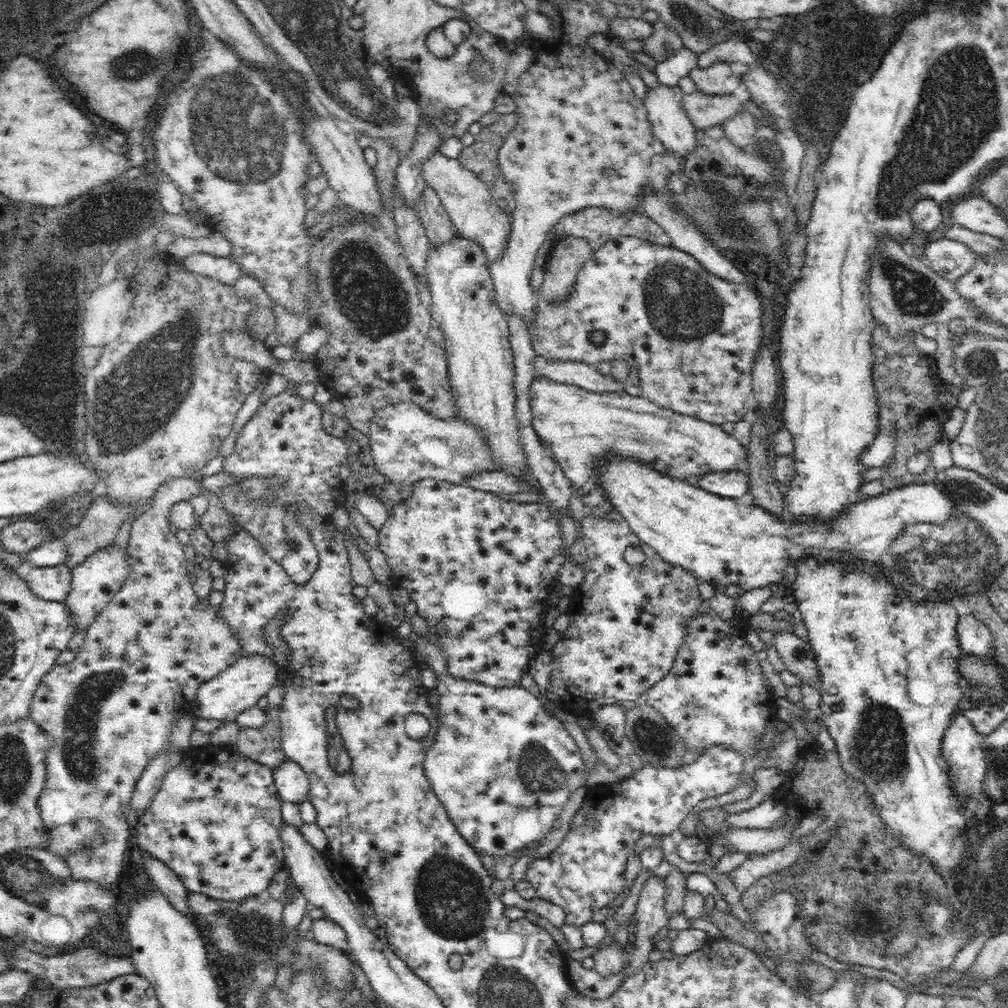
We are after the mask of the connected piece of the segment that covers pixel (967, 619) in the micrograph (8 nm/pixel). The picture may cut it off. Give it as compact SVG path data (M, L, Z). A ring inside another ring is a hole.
M972 612L958 618L956 636L961 652L988 654L990 650L994 650L993 638L988 627Z

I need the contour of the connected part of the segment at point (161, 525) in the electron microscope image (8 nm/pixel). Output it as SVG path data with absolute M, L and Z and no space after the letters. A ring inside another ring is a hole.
M174 479L165 482L157 490L151 509L142 513L131 528L131 535L124 548L124 580L120 588L112 597L112 600L104 607L100 616L93 622L92 626L86 630L84 644L76 652L74 659L66 665L54 665L48 674L44 675L42 684L36 690L29 718L34 722L40 733L48 737L50 746L45 750L44 756L44 784L37 798L37 808L44 825L46 834L44 848L54 857L64 861L68 874L76 882L85 882L86 884L98 885L104 892L113 891L114 884L120 878L124 858L126 858L126 847L128 838L133 835L134 818L126 817L126 806L131 803L133 794L139 784L139 780L146 774L148 764L160 756L166 750L170 750L172 742L172 732L174 724L178 722L180 714L192 715L197 719L200 717L200 710L197 708L198 694L204 683L209 682L222 674L232 663L235 663L242 655L246 654L246 642L243 642L242 634L239 630L223 617L222 610L217 606L212 606L209 597L200 598L192 587L192 570L186 569L186 556L184 555L183 545L178 538L169 529L171 522L168 520L170 507L179 501L188 500L195 492L196 487L191 480Z

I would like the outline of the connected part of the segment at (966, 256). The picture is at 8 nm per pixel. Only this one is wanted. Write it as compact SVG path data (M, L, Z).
M946 238L928 242L924 248L924 254L930 260L934 271L941 278L954 282L972 267L973 253L961 242Z

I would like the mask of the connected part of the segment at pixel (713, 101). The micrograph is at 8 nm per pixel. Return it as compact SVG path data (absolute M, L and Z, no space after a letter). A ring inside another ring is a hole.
M699 88L683 96L683 105L695 128L721 124L724 118L742 111L741 102L732 93L710 94Z

